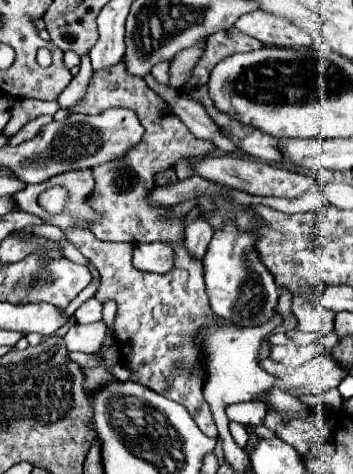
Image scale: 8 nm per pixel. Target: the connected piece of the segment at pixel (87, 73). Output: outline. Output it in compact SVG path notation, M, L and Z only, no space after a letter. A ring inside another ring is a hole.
M85 54L85 56L81 56L81 70L79 70L79 74L71 80L71 84L69 84L69 86L59 94L59 98L57 98L57 102L61 104L63 110L69 112L69 106L75 104L75 102L85 94L87 82L91 80L91 74L93 74L91 60L89 60L89 54Z

